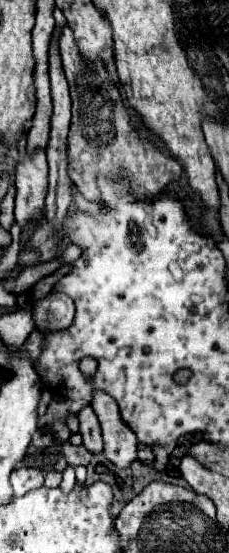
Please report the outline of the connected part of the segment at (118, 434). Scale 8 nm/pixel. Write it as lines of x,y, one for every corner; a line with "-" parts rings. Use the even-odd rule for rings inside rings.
93,391
91,407
101,423
105,457
117,467
127,467
137,459
137,437
121,419
117,401
105,391

